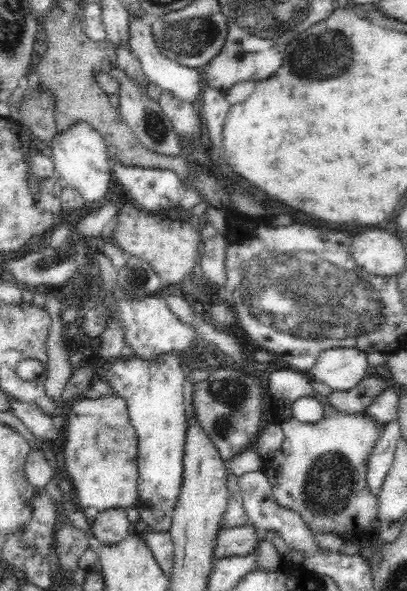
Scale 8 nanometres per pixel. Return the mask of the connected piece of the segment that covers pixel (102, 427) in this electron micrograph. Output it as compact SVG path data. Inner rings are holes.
M118 396L76 399L61 423L67 431L64 462L81 509L129 508L138 501L138 436L128 416L127 402Z

